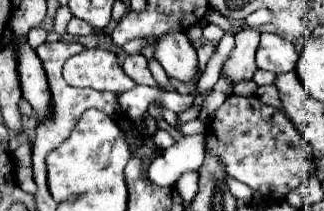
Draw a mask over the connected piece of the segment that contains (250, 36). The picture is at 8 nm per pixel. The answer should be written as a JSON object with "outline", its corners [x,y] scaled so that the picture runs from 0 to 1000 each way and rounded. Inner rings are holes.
{"outline":[[[750,137],[725,166],[725,232],[713,242],[713,270],[688,308],[688,346],[713,365],[719,393],[747,379],[781,374],[796,318],[787,294],[787,256],[799,218],[799,147],[787,137]]]}

